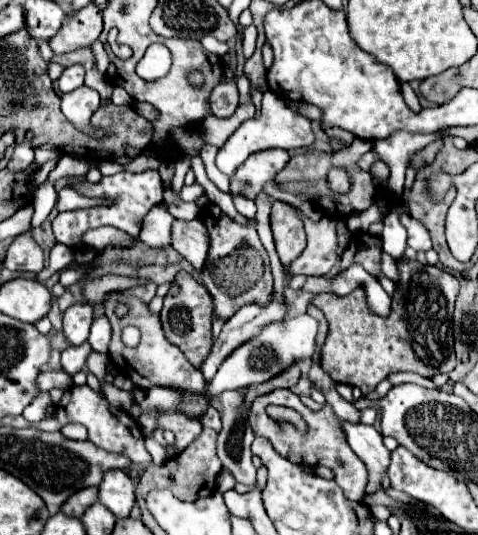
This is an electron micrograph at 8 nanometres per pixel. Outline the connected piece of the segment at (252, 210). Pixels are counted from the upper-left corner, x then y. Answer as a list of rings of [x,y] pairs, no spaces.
[[[232,195],[232,201],[234,201],[234,207],[240,215],[244,215],[246,219],[254,219],[256,215],[256,205],[252,199],[244,197],[244,195]]]

